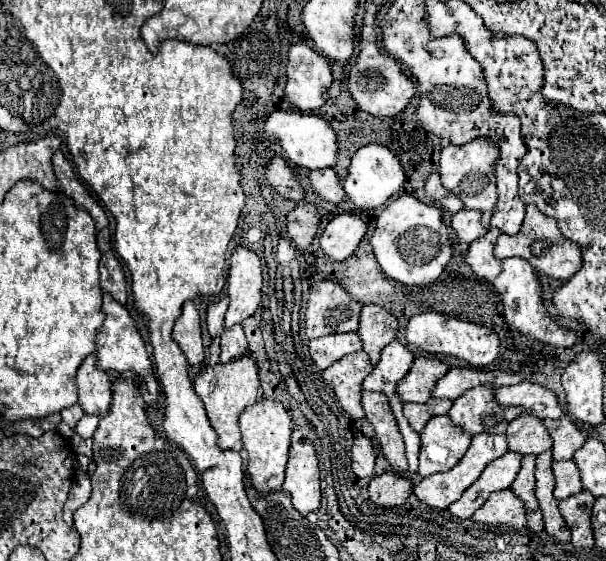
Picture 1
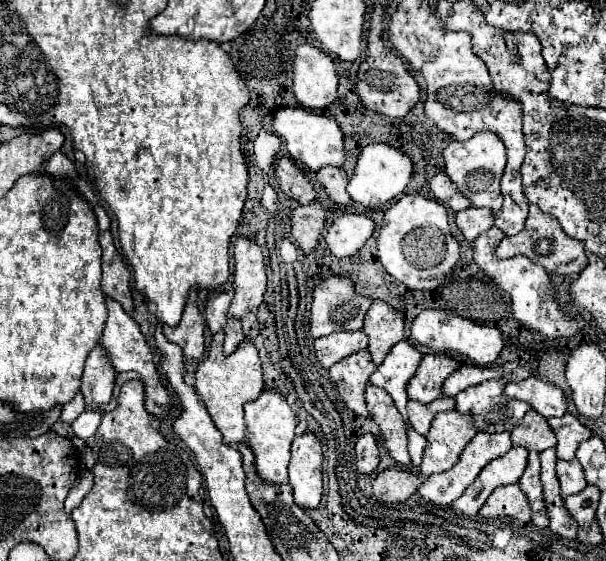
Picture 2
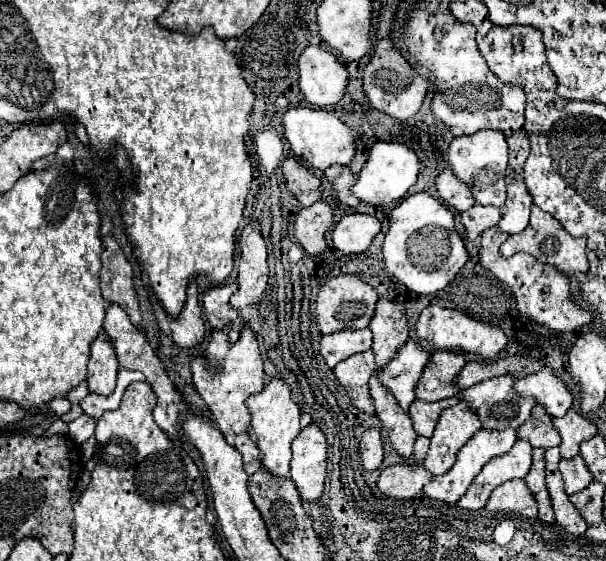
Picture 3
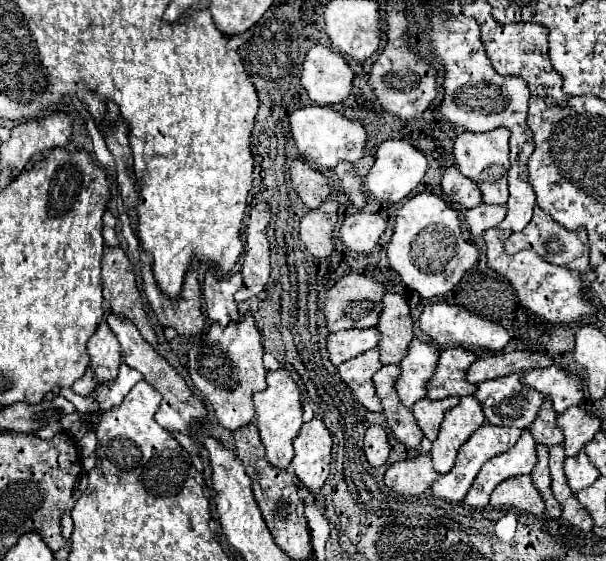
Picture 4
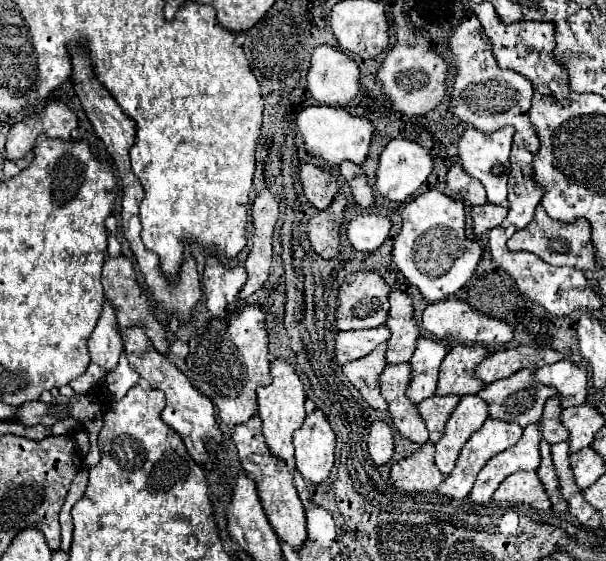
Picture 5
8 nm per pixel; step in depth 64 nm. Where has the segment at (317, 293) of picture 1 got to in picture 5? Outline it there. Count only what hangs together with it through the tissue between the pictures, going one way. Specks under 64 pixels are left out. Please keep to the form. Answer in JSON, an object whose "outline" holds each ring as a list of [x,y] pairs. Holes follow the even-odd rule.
{"outline":[[[356,272],[346,276],[344,284],[338,290],[338,306],[334,312],[336,330],[362,330],[382,326],[386,322],[388,312],[388,294],[390,288],[376,272]]]}

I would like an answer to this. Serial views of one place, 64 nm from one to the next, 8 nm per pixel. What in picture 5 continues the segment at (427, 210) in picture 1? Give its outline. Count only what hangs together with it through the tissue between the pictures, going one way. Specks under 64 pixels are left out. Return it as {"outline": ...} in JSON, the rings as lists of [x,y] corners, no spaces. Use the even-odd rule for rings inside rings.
{"outline":[[[428,190],[408,202],[402,210],[402,228],[394,238],[392,260],[404,278],[420,290],[428,302],[444,300],[446,294],[458,292],[476,270],[482,248],[476,240],[466,238],[464,204],[438,190]]]}

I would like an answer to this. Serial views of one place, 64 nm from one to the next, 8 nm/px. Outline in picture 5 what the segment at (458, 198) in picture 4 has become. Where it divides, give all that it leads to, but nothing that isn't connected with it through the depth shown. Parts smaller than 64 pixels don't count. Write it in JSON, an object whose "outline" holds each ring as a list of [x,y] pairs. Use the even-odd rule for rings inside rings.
{"outline":[[[454,164],[448,174],[446,174],[446,188],[448,192],[470,204],[470,206],[482,206],[486,204],[486,192],[484,192],[484,186],[476,180],[476,178],[470,178],[466,176],[466,172],[462,170],[460,164]]]}

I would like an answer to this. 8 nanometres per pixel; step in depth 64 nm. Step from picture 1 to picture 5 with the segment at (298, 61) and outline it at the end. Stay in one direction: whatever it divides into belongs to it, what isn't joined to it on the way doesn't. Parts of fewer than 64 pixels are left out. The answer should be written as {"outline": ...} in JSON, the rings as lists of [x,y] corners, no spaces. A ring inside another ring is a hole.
{"outline":[[[318,46],[308,68],[308,92],[328,106],[344,106],[358,94],[360,70],[352,58],[332,46]]]}

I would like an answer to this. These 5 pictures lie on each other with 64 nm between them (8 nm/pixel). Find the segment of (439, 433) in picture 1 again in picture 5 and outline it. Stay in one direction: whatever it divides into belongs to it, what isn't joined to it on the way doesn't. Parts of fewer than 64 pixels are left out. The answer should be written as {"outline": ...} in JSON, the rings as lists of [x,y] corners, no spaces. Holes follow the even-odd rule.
{"outline":[[[462,396],[460,404],[454,408],[446,420],[444,434],[436,442],[434,462],[442,474],[450,474],[464,442],[484,424],[488,418],[488,406],[478,396]]]}

